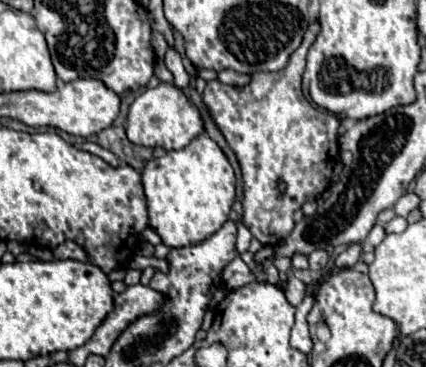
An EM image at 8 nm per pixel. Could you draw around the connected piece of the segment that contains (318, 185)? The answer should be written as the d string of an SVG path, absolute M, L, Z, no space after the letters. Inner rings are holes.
M312 23L304 35L302 45L292 53L288 65L276 73L254 73L252 83L236 89L220 81L210 81L204 89L204 105L212 121L236 153L242 183L242 221L262 245L276 247L294 229L294 211L298 211L310 197L318 197L330 187L330 175L338 161L338 119L332 113L312 107L300 87L306 67L306 53L312 47L320 27ZM276 181L286 181L286 193L278 195Z

